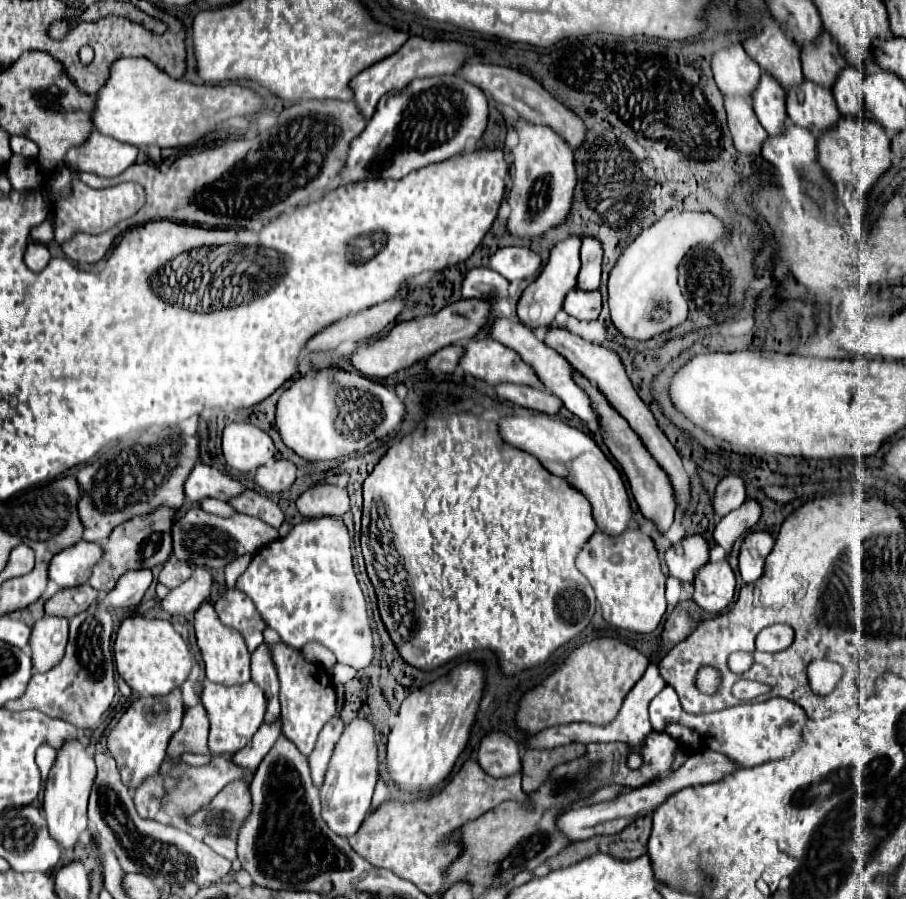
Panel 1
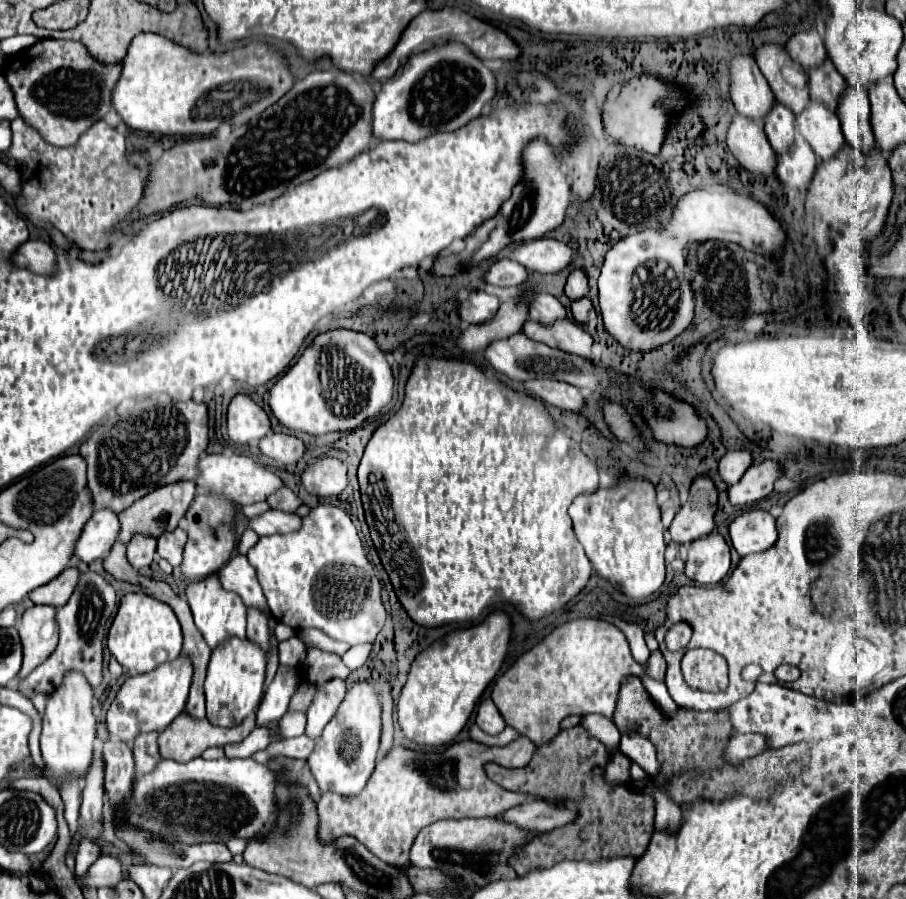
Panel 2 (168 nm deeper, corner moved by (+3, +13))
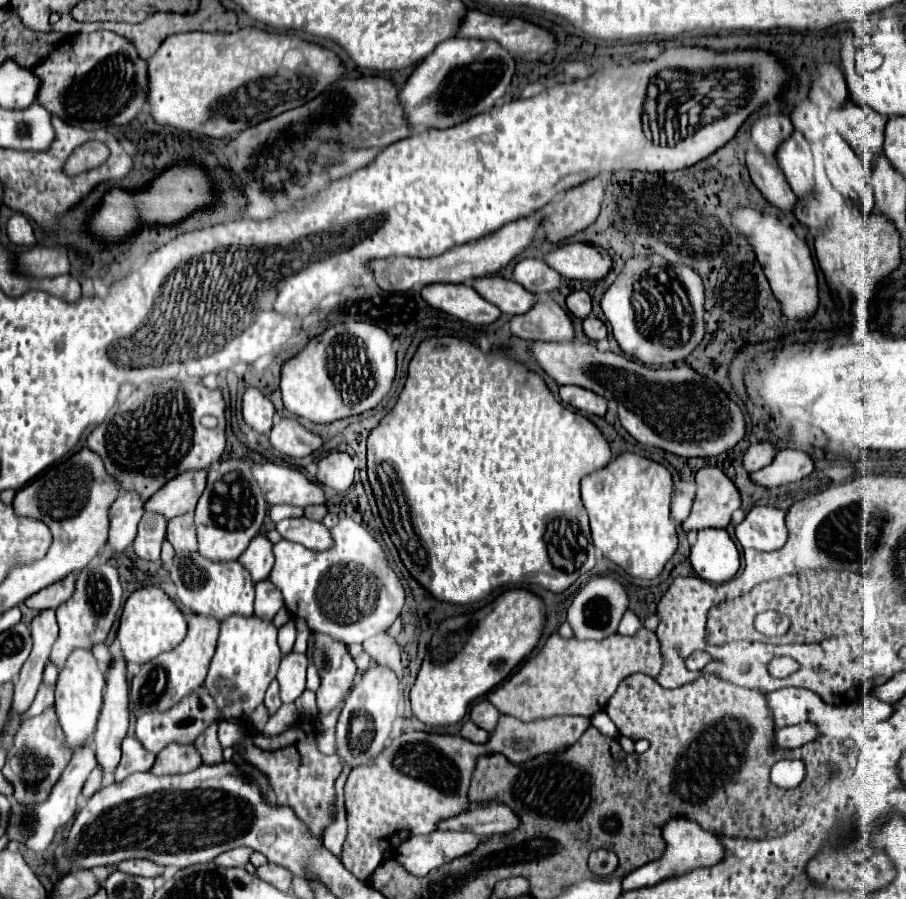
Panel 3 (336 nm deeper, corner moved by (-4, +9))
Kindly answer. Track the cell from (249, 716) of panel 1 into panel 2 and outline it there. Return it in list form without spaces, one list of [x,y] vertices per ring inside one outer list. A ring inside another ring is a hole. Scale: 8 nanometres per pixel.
[[[231,638],[225,644],[219,644],[211,652],[211,660],[207,666],[205,678],[205,696],[207,696],[207,720],[213,726],[231,728],[241,724],[245,716],[249,716],[261,700],[263,680],[265,680],[265,650],[247,640],[247,638]]]

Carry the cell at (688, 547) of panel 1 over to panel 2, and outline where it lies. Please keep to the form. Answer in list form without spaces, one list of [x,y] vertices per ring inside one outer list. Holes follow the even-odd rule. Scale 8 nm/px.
[[[697,476],[691,482],[691,492],[687,502],[675,514],[669,532],[673,542],[689,544],[701,536],[711,534],[715,528],[715,512],[717,512],[719,492],[709,476]]]

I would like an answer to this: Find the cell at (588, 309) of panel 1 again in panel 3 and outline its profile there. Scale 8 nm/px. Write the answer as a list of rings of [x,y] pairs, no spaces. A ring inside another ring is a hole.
[[[596,314],[586,316],[586,320],[582,320],[582,326],[584,326],[584,334],[588,338],[592,338],[592,340],[606,338],[606,324]]]

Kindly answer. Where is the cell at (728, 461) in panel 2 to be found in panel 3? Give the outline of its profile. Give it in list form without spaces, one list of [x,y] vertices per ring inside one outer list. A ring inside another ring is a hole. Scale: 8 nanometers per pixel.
[[[762,442],[762,444],[754,444],[746,450],[744,454],[744,470],[750,474],[750,472],[756,472],[764,466],[768,466],[774,458],[774,446],[768,444],[768,442]]]

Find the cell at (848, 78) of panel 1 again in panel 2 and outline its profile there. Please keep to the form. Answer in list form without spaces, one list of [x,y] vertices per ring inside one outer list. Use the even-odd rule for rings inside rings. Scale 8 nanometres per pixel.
[[[849,86],[839,102],[837,116],[843,124],[845,140],[853,146],[853,150],[859,156],[869,156],[877,148],[877,144],[875,144],[875,136],[873,136],[873,130],[869,124],[867,94]]]

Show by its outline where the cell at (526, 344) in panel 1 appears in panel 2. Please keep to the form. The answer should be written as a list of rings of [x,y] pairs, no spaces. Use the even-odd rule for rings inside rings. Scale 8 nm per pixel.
[[[471,290],[465,300],[457,302],[459,318],[469,324],[479,324],[483,320],[489,320],[491,316],[495,316],[497,308],[499,308],[499,298],[483,290]]]

